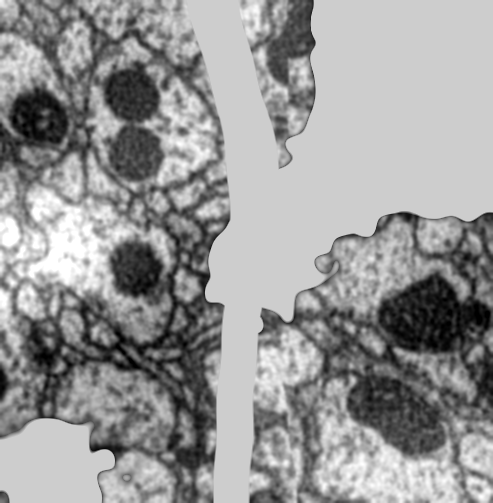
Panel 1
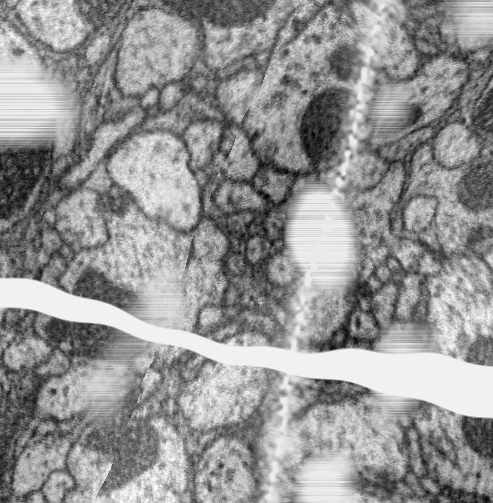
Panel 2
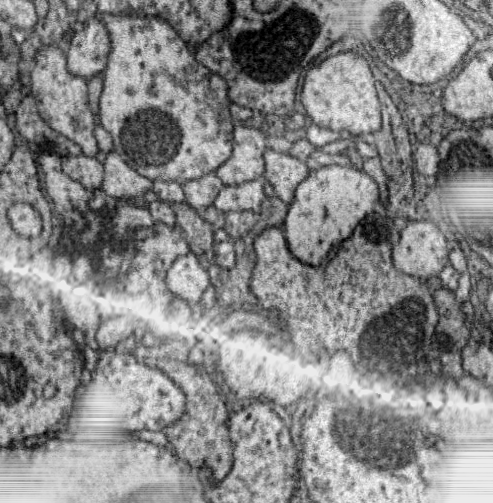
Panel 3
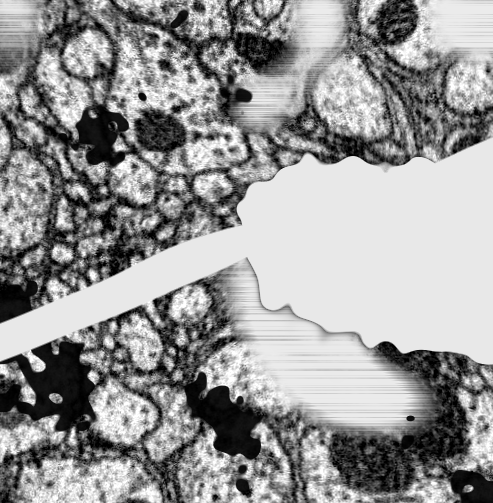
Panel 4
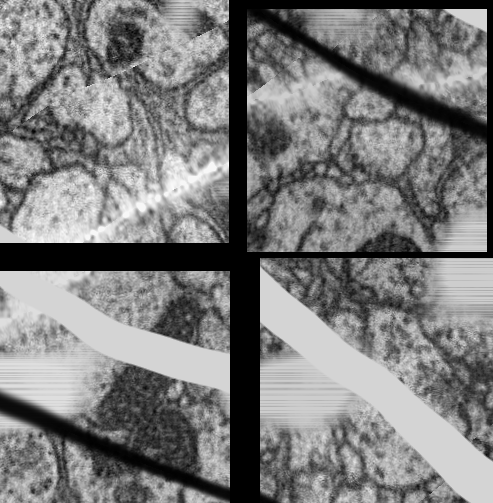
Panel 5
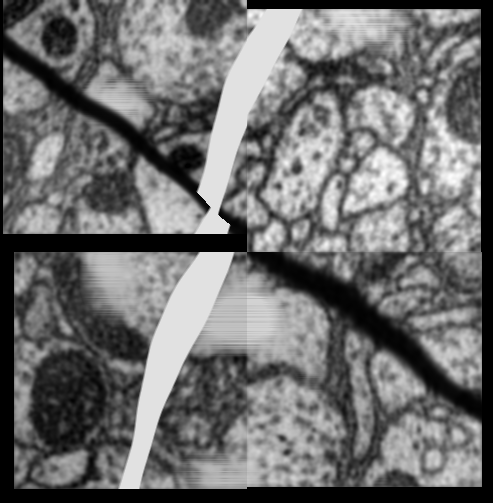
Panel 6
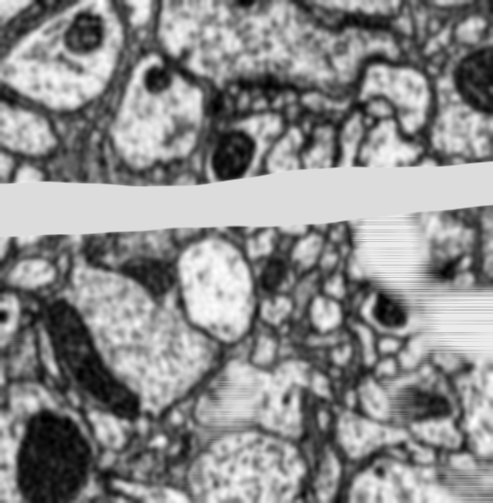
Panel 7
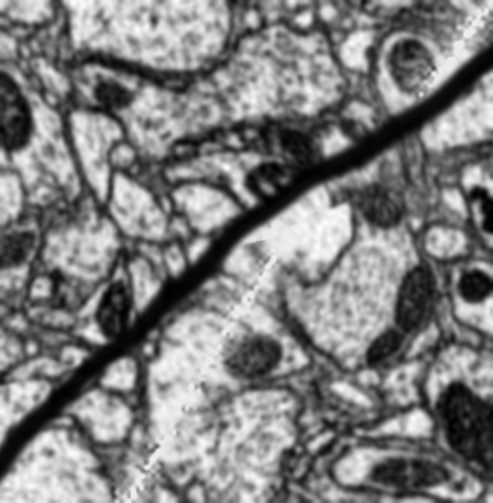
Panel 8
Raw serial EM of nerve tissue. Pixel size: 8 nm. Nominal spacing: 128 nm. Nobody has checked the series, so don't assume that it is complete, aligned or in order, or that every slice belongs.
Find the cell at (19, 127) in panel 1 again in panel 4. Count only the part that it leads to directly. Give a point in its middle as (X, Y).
(68, 97)

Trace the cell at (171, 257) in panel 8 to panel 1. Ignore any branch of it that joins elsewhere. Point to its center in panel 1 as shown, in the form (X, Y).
(138, 210)

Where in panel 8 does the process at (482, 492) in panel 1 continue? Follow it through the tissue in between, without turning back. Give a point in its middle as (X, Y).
(384, 469)

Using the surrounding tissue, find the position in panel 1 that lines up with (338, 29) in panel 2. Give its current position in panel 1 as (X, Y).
(144, 67)

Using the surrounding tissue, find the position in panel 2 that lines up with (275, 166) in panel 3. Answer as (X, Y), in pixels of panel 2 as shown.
(220, 127)

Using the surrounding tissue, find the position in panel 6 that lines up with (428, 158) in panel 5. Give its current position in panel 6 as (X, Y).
(354, 381)

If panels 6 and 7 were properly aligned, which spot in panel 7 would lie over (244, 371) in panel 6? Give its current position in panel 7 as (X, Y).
(197, 419)

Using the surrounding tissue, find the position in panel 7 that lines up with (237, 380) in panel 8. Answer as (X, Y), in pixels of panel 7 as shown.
(253, 425)

